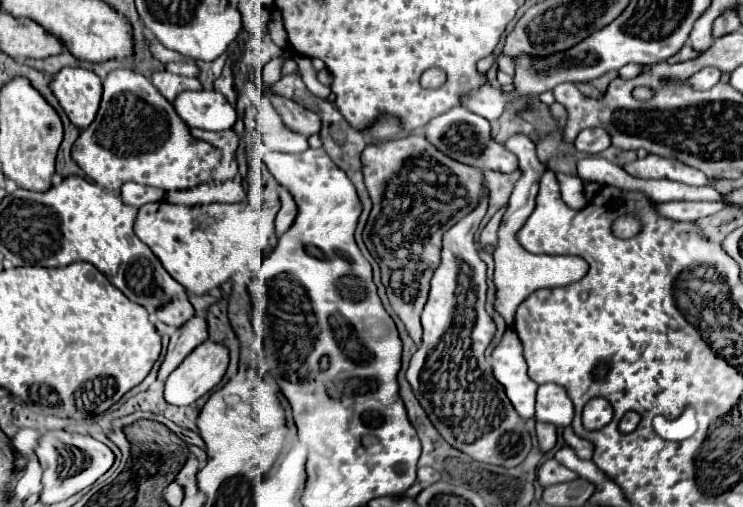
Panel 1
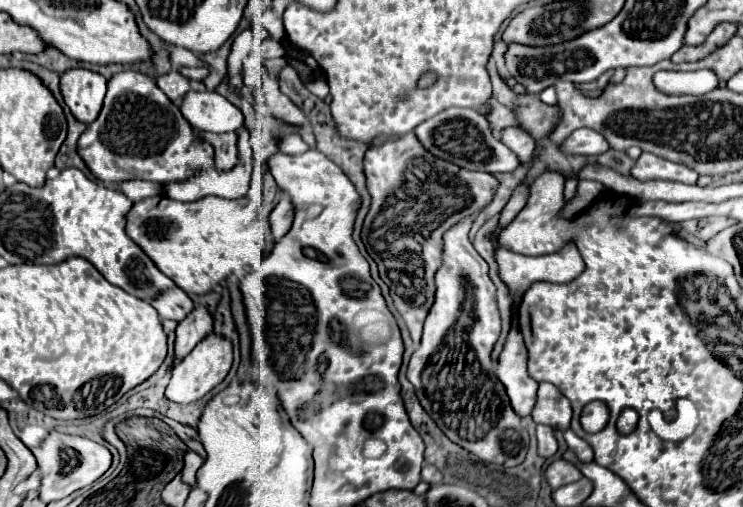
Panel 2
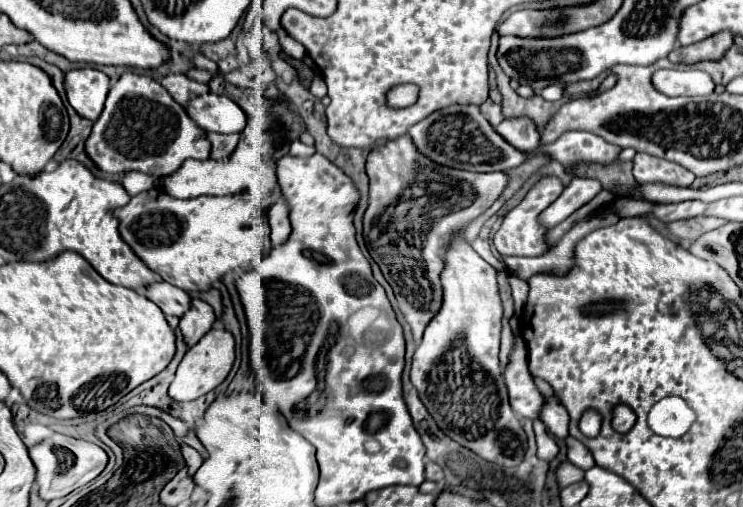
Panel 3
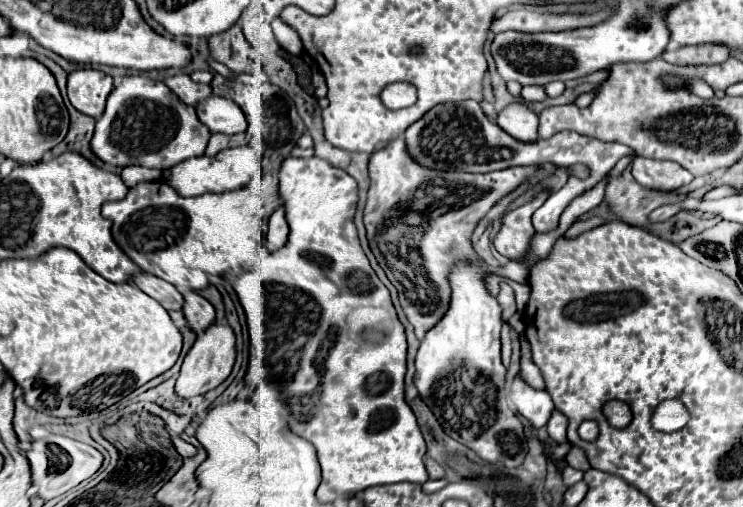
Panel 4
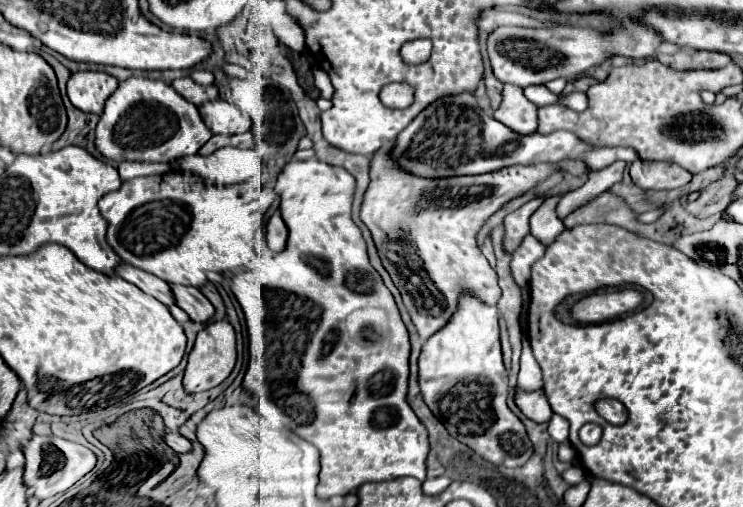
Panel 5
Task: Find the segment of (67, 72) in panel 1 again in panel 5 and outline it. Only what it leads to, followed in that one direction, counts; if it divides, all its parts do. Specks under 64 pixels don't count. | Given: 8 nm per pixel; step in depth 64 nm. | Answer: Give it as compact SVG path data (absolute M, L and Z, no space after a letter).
M76 72L68 80L68 98L82 110L102 114L104 102L118 88L118 80L104 72Z

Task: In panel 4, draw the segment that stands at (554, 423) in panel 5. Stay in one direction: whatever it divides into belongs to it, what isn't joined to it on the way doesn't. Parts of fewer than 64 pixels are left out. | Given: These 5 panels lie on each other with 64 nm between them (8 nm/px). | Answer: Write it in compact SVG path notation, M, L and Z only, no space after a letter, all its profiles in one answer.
M554 410L550 422L546 425L549 437L558 444L566 442L568 423L568 418L564 414Z

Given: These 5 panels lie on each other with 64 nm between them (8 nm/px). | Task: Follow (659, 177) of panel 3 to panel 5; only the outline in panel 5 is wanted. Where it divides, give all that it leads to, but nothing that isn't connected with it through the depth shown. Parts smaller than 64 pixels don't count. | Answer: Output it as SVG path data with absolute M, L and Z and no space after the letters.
M636 160L628 168L632 181L644 190L670 190L690 182L692 174L674 162Z

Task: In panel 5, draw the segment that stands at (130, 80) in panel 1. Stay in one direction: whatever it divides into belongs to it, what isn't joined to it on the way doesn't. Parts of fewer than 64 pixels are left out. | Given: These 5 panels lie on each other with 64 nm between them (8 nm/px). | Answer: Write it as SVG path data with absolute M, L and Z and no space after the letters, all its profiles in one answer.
M128 78L108 98L96 126L96 148L108 160L144 160L170 162L196 154L210 140L212 132L204 126L198 108L186 102L170 84L148 78Z

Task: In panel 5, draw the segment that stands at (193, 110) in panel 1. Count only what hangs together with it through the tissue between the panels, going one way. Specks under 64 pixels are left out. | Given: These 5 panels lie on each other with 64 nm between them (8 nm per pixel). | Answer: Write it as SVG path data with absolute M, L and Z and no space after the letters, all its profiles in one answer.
M212 100L200 106L200 116L212 134L244 134L252 128L252 118L226 100Z

